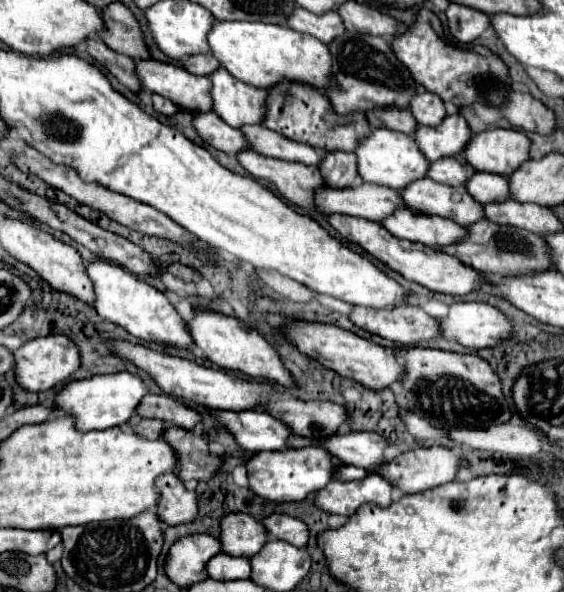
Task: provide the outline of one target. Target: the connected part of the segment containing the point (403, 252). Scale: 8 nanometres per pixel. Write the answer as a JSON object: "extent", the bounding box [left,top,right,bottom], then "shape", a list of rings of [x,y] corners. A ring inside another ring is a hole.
{"extent":[328,216,482,296],"shape":[[[330,216],[328,224],[344,240],[360,244],[370,256],[384,262],[394,272],[402,274],[406,280],[422,284],[432,292],[464,296],[464,294],[476,290],[478,286],[482,286],[482,282],[478,282],[478,272],[468,268],[468,266],[462,266],[462,262],[458,262],[458,258],[454,258],[450,254],[442,254],[440,250],[434,250],[434,248],[424,246],[424,244],[416,244],[416,242],[410,242],[410,240],[396,238],[380,222],[366,220],[366,218],[354,218],[354,216]]]}

